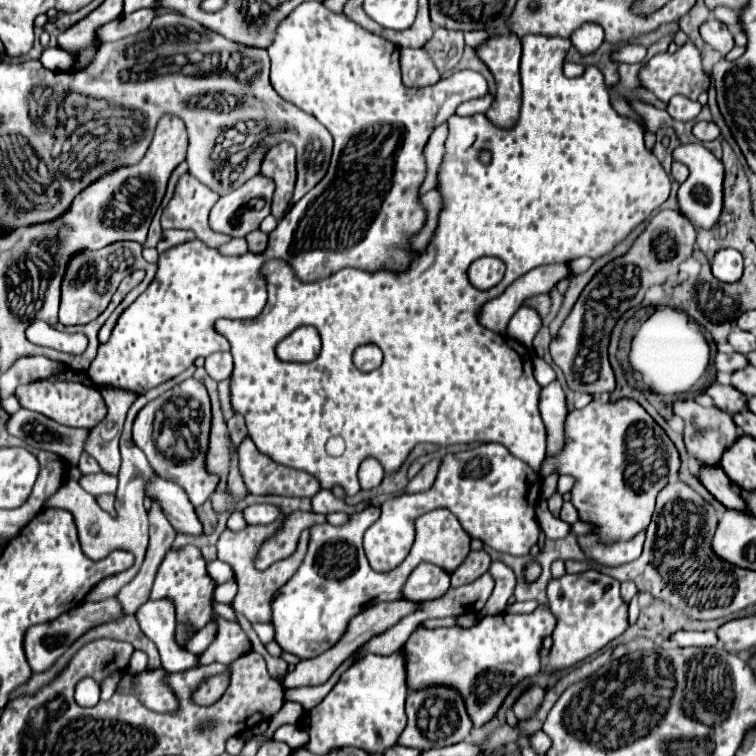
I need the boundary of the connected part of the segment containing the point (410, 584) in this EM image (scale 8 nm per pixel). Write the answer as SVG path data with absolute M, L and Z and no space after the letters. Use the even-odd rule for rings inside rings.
M420 563L408 577L408 581L402 587L402 599L406 601L430 601L450 587L450 575L448 571L430 565L430 563Z

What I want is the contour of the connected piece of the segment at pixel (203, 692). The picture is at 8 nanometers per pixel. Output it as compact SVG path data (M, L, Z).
M230 671L220 673L220 675L214 675L214 677L210 677L210 679L204 679L204 681L198 685L198 689L192 693L194 703L198 703L198 705L216 703L216 701L224 695L224 691L226 691L226 687L228 687L228 679L230 679L228 675L230 675Z

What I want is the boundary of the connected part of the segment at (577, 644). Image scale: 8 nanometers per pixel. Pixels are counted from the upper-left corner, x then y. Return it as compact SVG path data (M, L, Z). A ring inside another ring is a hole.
M584 571L578 575L566 573L558 579L550 579L546 593L548 605L558 617L558 625L552 635L554 647L550 651L548 665L544 667L546 673L560 671L578 661L584 661L620 637L628 627L628 603L620 597L620 581L608 575L596 571Z

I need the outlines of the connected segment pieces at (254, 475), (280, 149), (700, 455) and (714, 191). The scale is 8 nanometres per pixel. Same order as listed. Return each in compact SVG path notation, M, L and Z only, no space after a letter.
M256 449L254 451L248 451L246 453L246 461L242 463L242 477L244 477L244 483L248 487L248 491L252 495L288 495L288 497L314 497L320 487L318 487L318 481L304 473L304 471L296 471L296 469L288 469L284 465L278 465L278 463L272 463L272 459L268 459L266 455L260 455L258 451L258 457L256 457Z
M282 141L274 145L262 159L260 175L272 179L276 183L274 199L272 199L272 215L282 219L294 191L296 183L296 149L292 143Z
M676 399L672 403L674 415L684 419L684 445L686 451L700 463L720 463L722 451L726 451L738 439L738 427L732 423L732 415L718 407L700 407L692 399Z
M688 143L688 145L676 147L674 159L688 165L690 169L688 179L678 189L680 211L688 219L694 219L696 227L704 227L704 229L712 227L712 223L716 223L716 219L720 217L720 207L722 207L722 181L724 181L722 163L702 143Z

